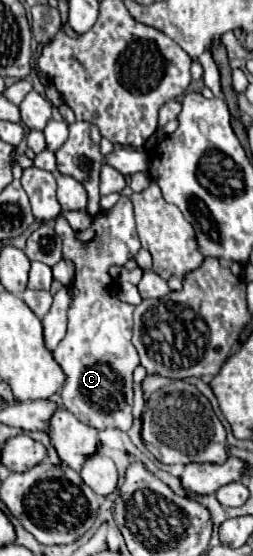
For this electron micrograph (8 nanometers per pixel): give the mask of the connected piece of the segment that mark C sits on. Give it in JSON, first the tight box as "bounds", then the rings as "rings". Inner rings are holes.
{"bounds":[53,195,141,431],"rings":[[[121,195],[109,211],[101,211],[93,217],[89,229],[75,231],[65,217],[57,217],[55,231],[63,239],[63,259],[75,263],[67,335],[53,351],[55,361],[65,373],[65,383],[61,387],[63,405],[81,423],[95,429],[115,427],[129,431],[133,425],[133,371],[139,365],[139,355],[131,343],[135,307],[119,299],[119,287],[109,269],[125,265],[141,249],[133,205]]]}

